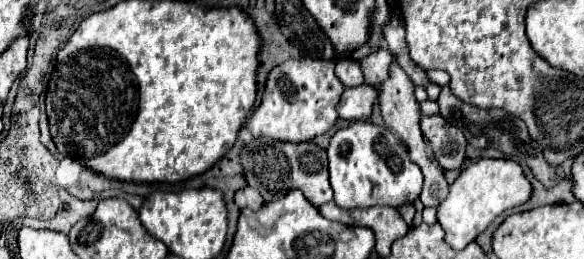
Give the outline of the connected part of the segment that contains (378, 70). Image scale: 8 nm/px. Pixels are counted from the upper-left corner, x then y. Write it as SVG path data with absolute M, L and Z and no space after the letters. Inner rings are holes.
M383 49L362 59L362 71L366 83L378 85L380 81L387 79L391 62L392 60L387 60L387 52L383 52Z

